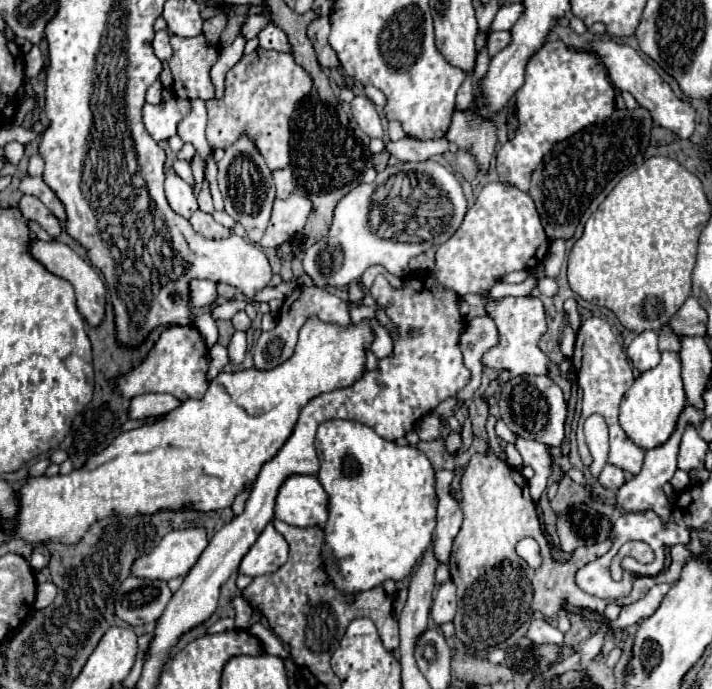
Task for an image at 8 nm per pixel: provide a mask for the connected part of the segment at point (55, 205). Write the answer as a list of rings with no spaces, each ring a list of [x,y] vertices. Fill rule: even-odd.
[[[23,177],[21,179],[21,193],[27,195],[35,195],[49,211],[53,211],[57,215],[57,219],[65,221],[65,213],[61,207],[61,201],[53,195],[53,191],[47,187],[47,183],[41,177]]]

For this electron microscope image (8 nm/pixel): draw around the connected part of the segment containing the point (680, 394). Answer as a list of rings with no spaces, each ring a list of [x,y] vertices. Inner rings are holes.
[[[665,351],[661,353],[661,363],[655,369],[641,373],[625,393],[619,409],[619,425],[637,447],[655,449],[673,435],[685,403],[679,355]]]

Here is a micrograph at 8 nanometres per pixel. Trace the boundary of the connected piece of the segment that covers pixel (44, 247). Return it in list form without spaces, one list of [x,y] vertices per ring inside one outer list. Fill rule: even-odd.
[[[33,239],[33,241],[29,243],[29,253],[31,253],[33,259],[37,259],[47,271],[51,271],[53,275],[59,275],[61,279],[65,279],[65,281],[69,281],[69,283],[73,285],[79,313],[85,317],[85,321],[87,321],[91,327],[97,327],[99,321],[103,319],[103,311],[105,311],[105,285],[103,285],[103,279],[95,273],[95,269],[93,269],[83,257],[79,257],[71,247],[67,247],[65,243],[55,241],[55,239],[51,239],[51,241]]]

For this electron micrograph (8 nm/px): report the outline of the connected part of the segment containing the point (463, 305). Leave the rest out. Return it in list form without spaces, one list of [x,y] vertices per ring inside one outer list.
[[[463,295],[459,299],[459,311],[461,311],[461,317],[465,321],[473,319],[473,317],[481,317],[485,313],[485,301],[483,297],[477,297],[477,295]]]

